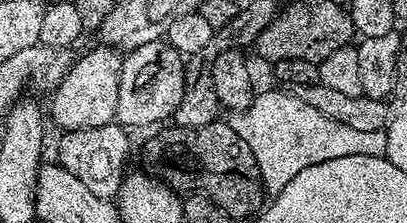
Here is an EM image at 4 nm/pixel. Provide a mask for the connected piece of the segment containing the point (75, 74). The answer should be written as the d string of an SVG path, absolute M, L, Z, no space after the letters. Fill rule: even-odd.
M96 46L96 49L93 52L88 52L72 69L65 71L63 73L60 83L56 86L54 93L52 95L52 116L50 112L50 120L57 124L60 127L60 130L64 132L73 132L74 130L86 130L87 128L93 128L94 126L106 126L107 124L113 123L116 120L116 107L118 106L118 82L120 81L120 66L122 63L122 56L117 49L114 48L105 48L103 46Z

